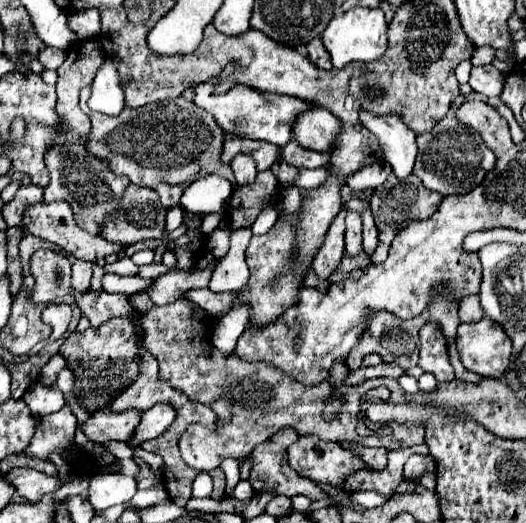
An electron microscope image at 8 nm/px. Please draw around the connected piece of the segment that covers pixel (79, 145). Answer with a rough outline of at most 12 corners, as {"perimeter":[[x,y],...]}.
{"perimeter":[[97,39],[67,49],[57,69],[57,135],[45,155],[43,203],[67,201],[99,235],[127,177],[87,151],[79,91],[105,53]]}

